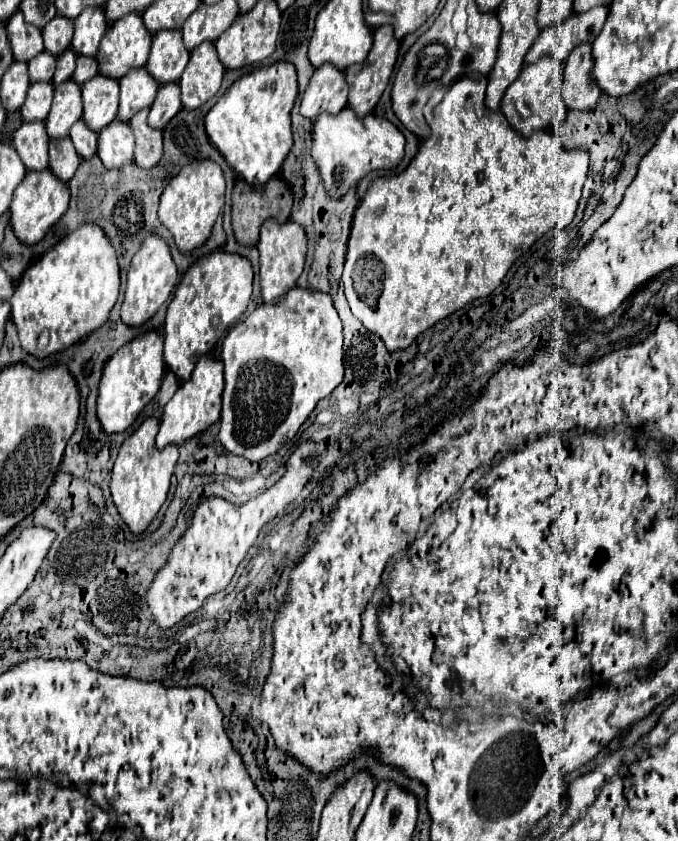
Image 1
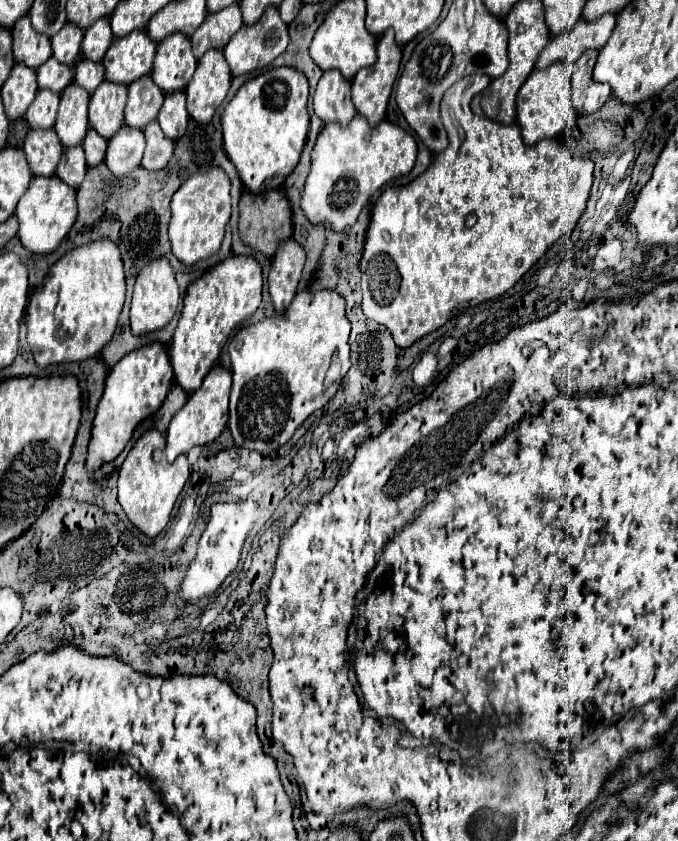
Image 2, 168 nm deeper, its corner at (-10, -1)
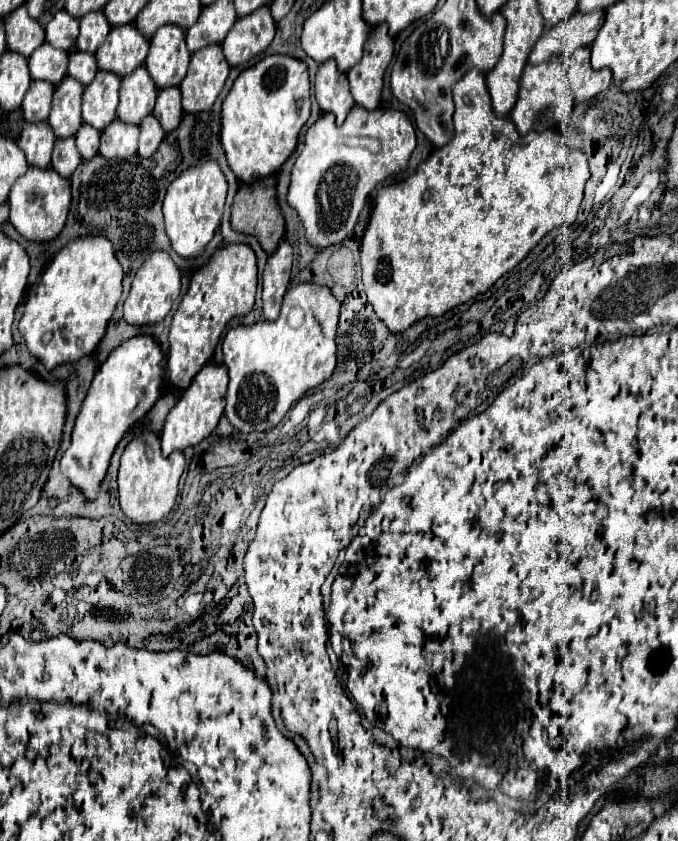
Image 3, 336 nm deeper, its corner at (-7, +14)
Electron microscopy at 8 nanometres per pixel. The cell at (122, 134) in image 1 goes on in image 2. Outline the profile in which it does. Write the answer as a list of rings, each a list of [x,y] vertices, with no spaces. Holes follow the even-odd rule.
[[[123,126],[111,140],[105,156],[107,168],[115,176],[125,176],[141,164],[145,152],[145,136],[143,130]]]

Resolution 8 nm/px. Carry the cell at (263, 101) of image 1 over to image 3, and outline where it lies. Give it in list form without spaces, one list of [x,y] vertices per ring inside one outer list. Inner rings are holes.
[[[268,55],[238,75],[222,105],[224,151],[230,169],[244,183],[276,173],[296,149],[298,133],[310,117],[310,81],[302,61]]]

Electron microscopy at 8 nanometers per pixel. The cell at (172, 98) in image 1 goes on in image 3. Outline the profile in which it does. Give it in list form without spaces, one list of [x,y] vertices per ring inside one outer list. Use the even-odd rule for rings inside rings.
[[[178,87],[160,89],[158,101],[154,107],[154,117],[158,117],[158,123],[162,125],[162,129],[166,129],[166,133],[174,131],[178,127],[182,115],[184,115],[184,111],[180,105],[180,89]]]

